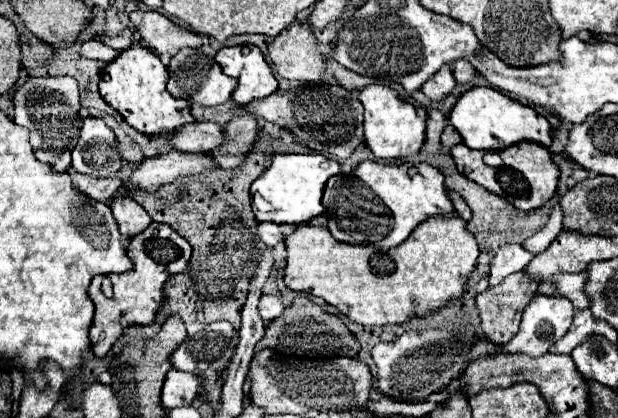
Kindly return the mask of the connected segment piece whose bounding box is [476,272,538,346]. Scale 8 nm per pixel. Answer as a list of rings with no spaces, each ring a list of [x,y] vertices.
[[[516,272],[516,274],[508,276],[504,282],[500,282],[498,286],[490,286],[486,292],[478,294],[476,304],[478,304],[478,312],[480,312],[480,330],[484,332],[484,336],[490,342],[494,342],[496,346],[512,340],[512,336],[516,336],[516,332],[518,332],[522,310],[536,292],[538,292],[538,282],[524,278],[522,272]]]

